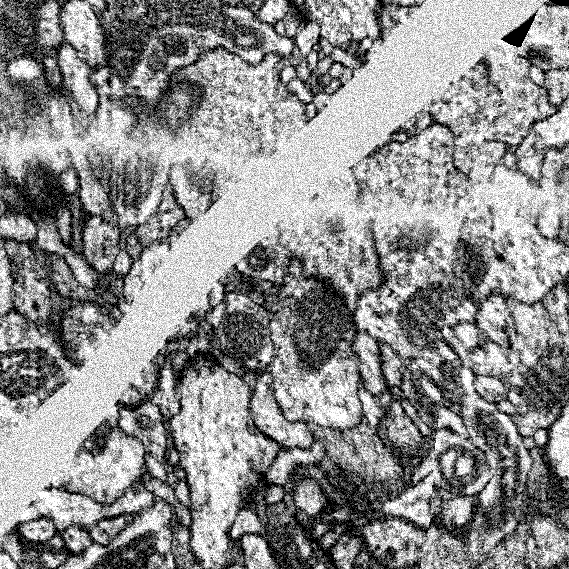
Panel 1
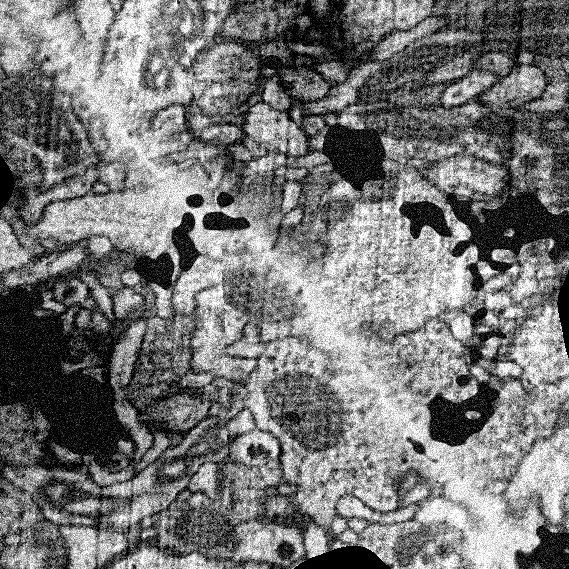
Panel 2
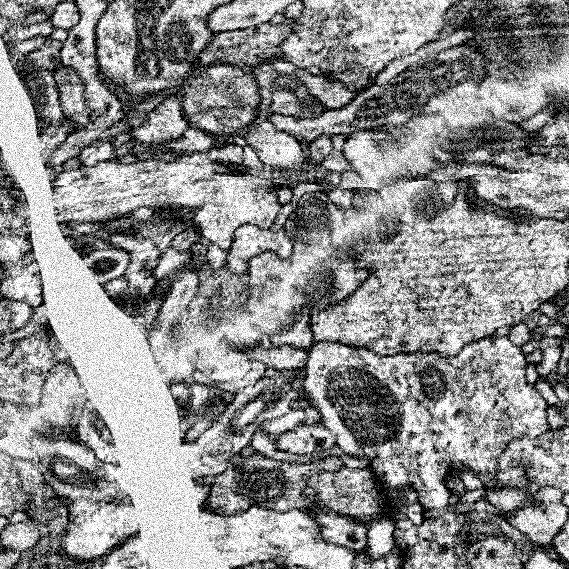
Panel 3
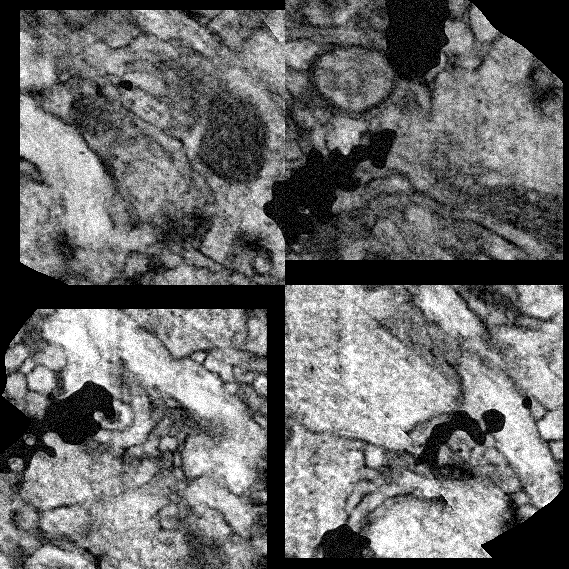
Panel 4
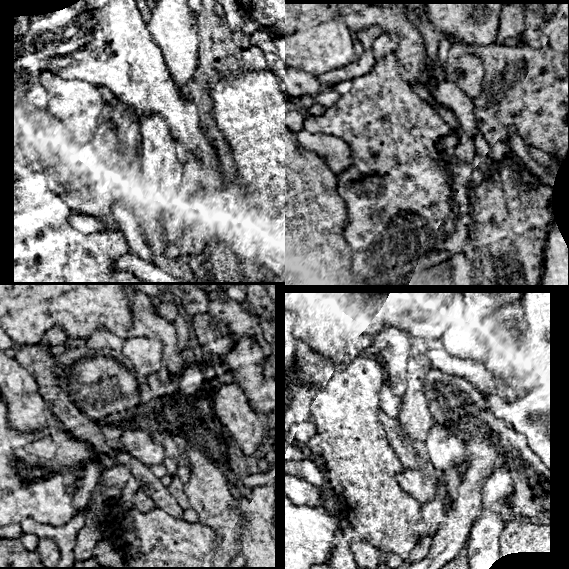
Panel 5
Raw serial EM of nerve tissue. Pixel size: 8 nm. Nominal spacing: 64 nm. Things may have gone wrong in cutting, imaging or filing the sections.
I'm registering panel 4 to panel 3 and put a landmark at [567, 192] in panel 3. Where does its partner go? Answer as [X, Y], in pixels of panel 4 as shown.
[487, 364]

